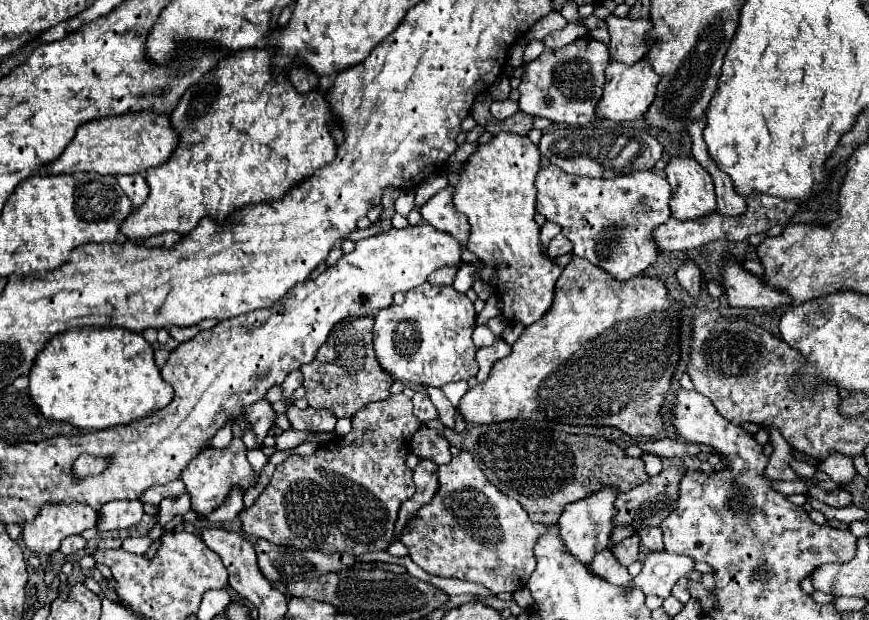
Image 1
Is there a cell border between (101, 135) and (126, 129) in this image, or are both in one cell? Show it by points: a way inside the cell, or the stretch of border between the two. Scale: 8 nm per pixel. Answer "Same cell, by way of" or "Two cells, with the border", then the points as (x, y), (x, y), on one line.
Same cell, by way of (113, 130)

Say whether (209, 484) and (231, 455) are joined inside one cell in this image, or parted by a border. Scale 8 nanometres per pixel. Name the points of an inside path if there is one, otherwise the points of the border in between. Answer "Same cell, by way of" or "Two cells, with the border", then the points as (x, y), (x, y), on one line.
Same cell, by way of (224, 464)

